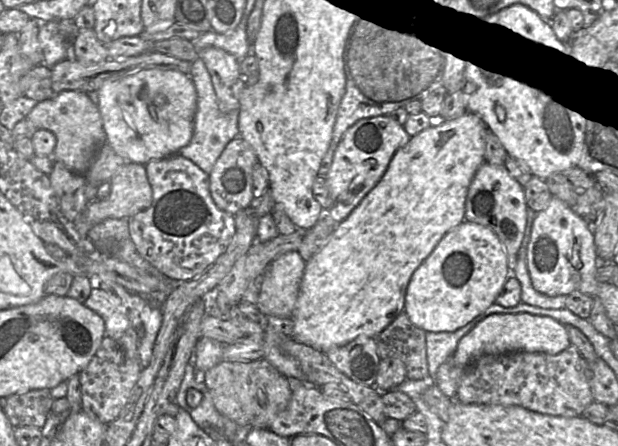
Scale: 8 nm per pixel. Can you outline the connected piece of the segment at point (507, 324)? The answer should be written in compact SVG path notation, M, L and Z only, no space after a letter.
M529 313L492 314L478 323L459 341L455 352L442 363L435 375L435 384L449 398L457 398L462 371L483 355L503 355L518 351L556 355L571 345L568 331L559 321Z

